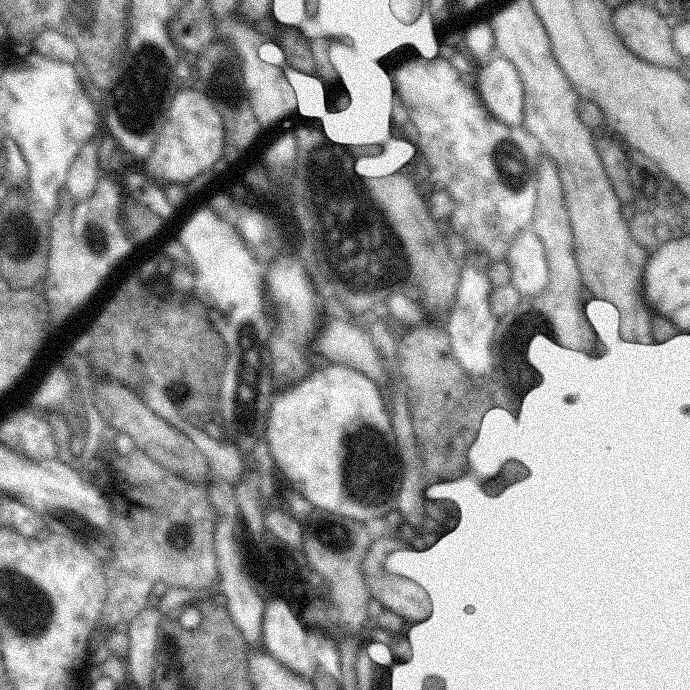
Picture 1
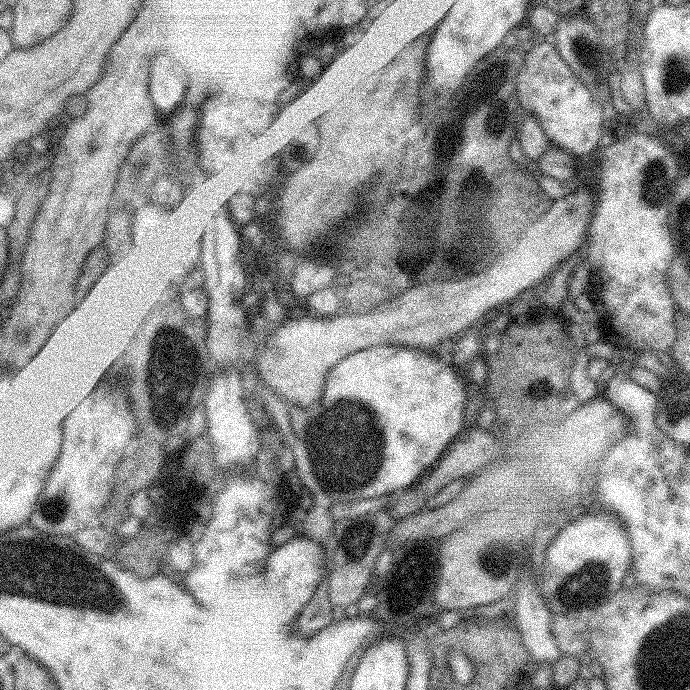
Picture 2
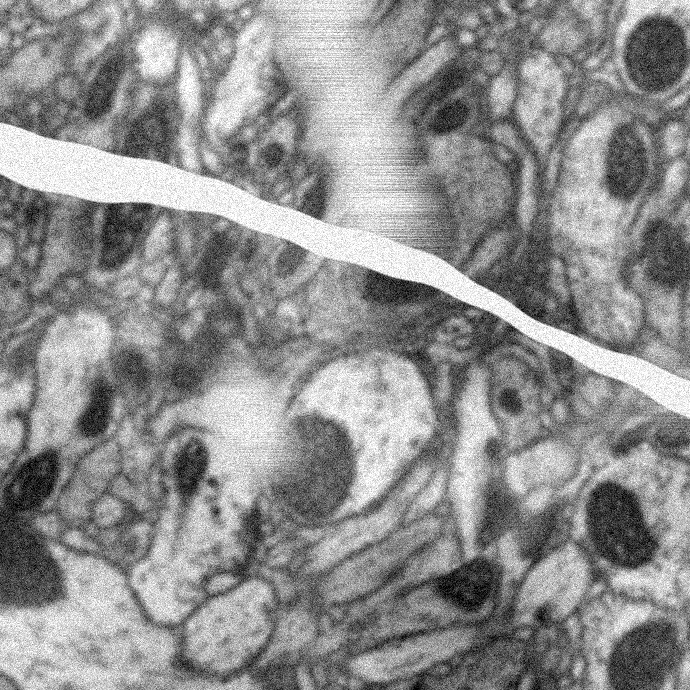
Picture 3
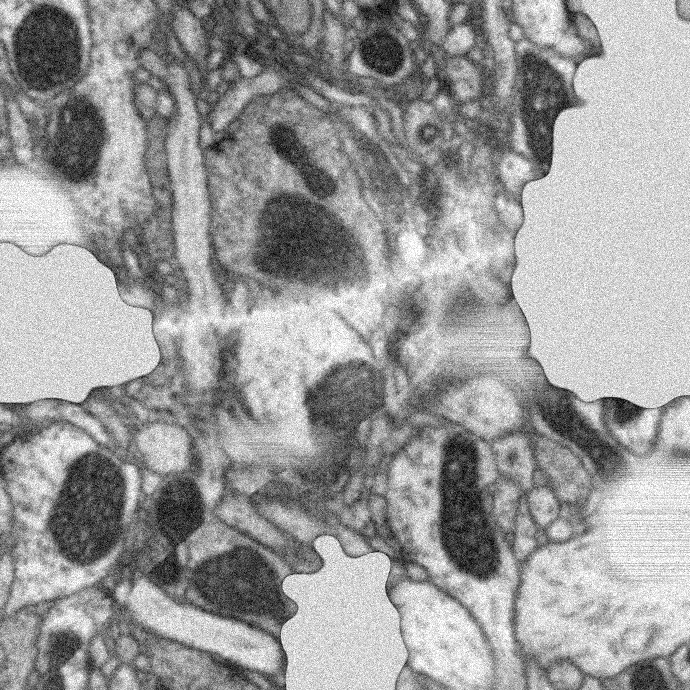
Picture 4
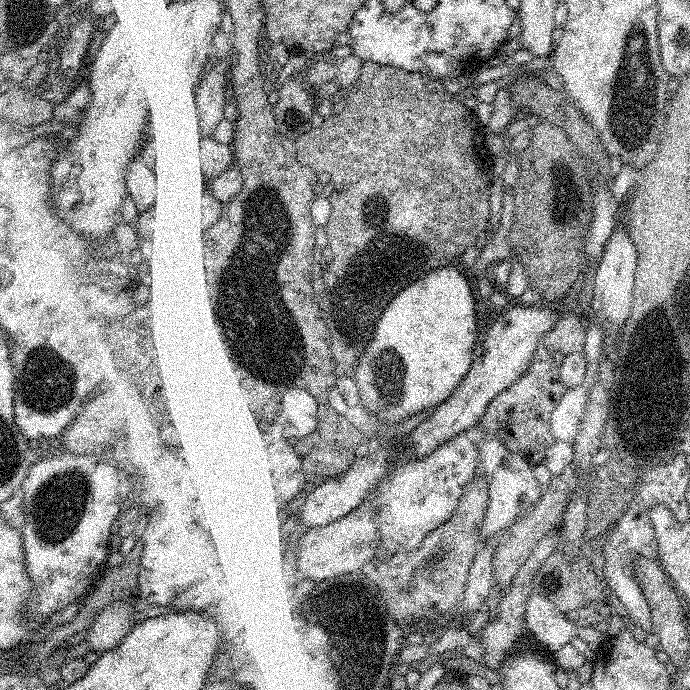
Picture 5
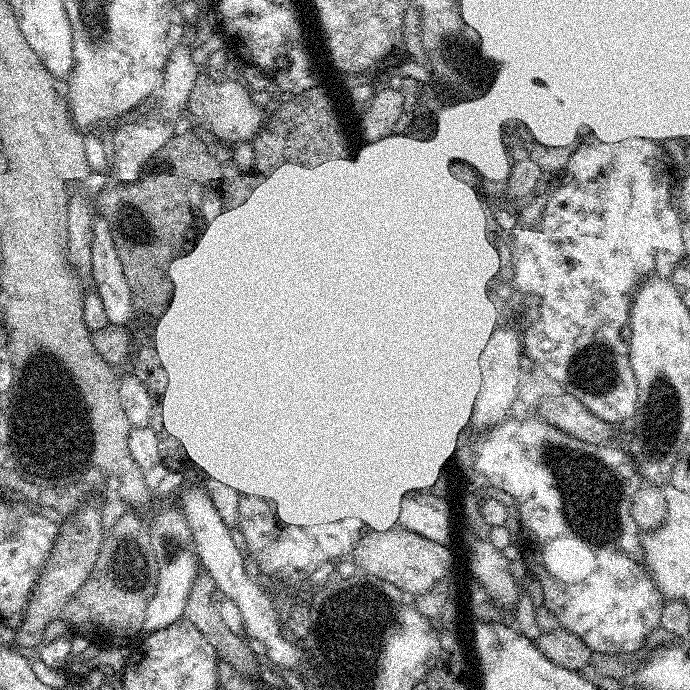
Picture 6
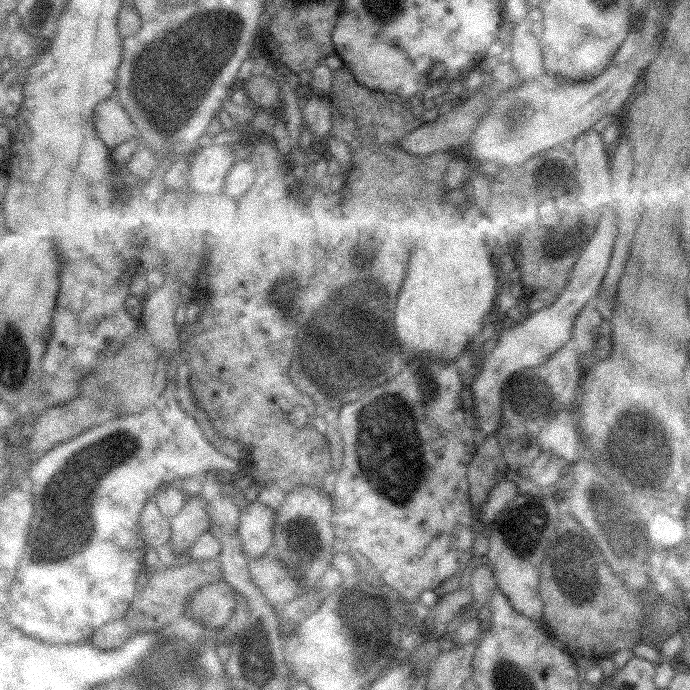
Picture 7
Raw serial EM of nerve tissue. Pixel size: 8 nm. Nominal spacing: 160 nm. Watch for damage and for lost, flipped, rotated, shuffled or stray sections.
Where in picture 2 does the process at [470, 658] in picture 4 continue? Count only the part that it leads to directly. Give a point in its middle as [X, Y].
[278, 590]

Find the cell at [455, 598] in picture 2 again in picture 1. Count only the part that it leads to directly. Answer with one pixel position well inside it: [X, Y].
[161, 526]

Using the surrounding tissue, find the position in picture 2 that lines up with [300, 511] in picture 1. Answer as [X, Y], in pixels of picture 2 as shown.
[408, 499]

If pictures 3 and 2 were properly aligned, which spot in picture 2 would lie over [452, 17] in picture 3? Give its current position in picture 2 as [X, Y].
[476, 33]

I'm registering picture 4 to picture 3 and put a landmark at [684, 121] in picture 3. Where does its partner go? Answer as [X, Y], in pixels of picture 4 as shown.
[17, 118]

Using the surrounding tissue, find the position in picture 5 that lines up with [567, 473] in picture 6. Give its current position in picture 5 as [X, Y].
[76, 481]

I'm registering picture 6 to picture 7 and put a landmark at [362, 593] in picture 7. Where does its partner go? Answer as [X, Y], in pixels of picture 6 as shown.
[346, 588]

